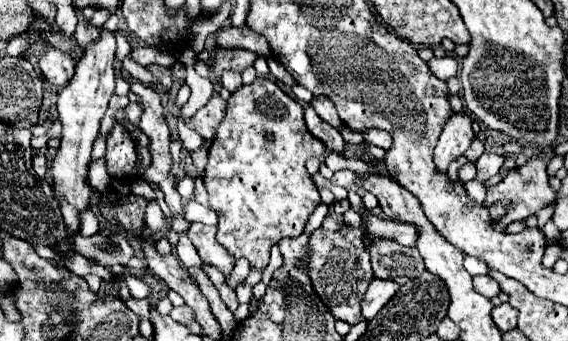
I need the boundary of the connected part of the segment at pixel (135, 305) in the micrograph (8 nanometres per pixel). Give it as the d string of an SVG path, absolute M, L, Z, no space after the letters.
M131 298L131 300L127 300L125 304L129 304L131 310L133 310L135 314L139 314L139 318L151 320L151 298L143 298L143 300Z

